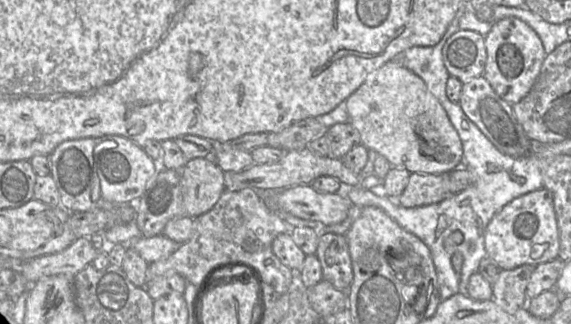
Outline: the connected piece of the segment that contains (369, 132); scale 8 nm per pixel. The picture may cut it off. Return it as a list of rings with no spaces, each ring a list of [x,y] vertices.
[[[391,60],[374,72],[370,73],[360,87],[346,99],[343,106],[348,113],[348,122],[350,122],[350,124],[359,132],[360,144],[385,156],[392,167],[404,168],[410,173],[449,174],[461,166],[461,161],[463,158],[463,146],[459,134],[451,123],[445,109],[428,89],[423,79],[396,61],[397,60]]]

